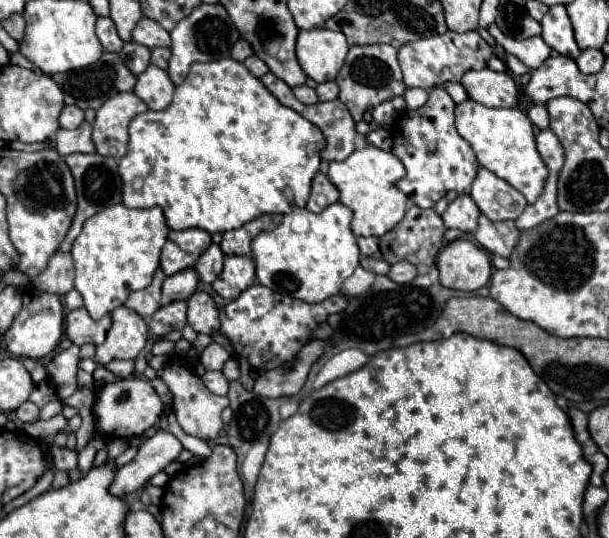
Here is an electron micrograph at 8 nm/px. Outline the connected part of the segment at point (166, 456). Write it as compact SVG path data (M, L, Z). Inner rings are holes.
M160 429L154 437L142 443L138 455L130 463L116 471L108 491L116 497L126 497L138 491L142 485L150 481L150 477L154 477L168 463L172 463L182 449L182 443L172 433Z

